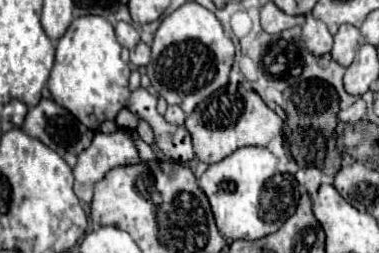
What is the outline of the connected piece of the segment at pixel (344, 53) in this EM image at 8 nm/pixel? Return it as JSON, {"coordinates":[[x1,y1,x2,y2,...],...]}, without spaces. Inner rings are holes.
{"coordinates":[[341,25,335,33,335,45,331,49,331,57,341,67,349,67,353,63,353,57,359,49,359,29,353,25]]}

